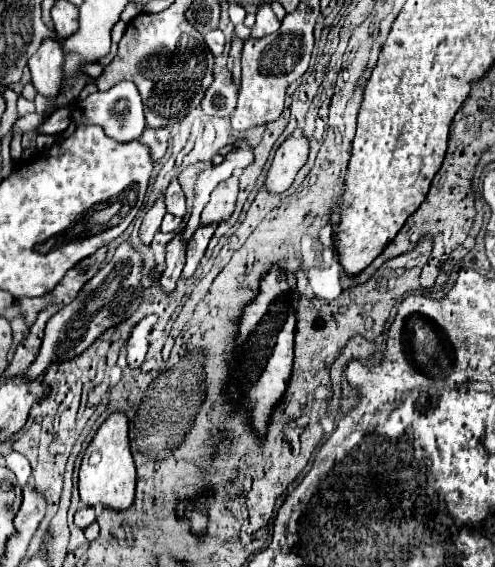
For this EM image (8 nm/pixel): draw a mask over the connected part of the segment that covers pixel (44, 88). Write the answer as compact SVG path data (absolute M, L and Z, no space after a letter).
M44 39L40 49L30 55L28 67L32 73L32 83L44 97L58 95L58 85L62 79L62 45L58 39Z

